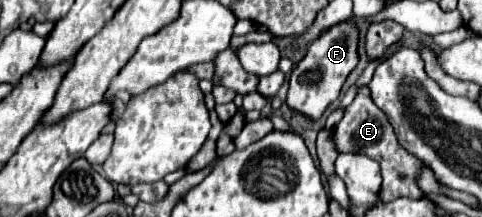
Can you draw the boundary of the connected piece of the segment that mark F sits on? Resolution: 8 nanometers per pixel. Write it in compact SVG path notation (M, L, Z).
M341 22L333 26L327 34L323 34L309 46L305 58L291 70L287 106L305 114L311 120L319 120L329 104L339 98L345 78L357 66L357 62L357 26L353 22Z

